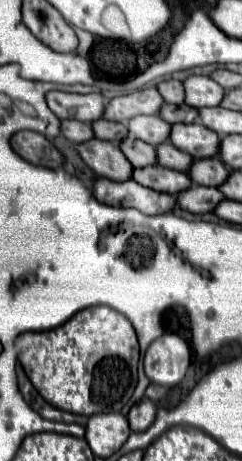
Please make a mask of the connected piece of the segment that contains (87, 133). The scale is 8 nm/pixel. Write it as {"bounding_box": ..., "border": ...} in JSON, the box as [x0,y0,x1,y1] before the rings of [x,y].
{"bounding_box":[60,119,94,143],"border":[[[66,119],[60,123],[60,133],[72,141],[72,143],[82,143],[82,141],[88,141],[94,137],[94,131],[88,123],[82,123],[82,121],[76,121],[76,119]]]}

